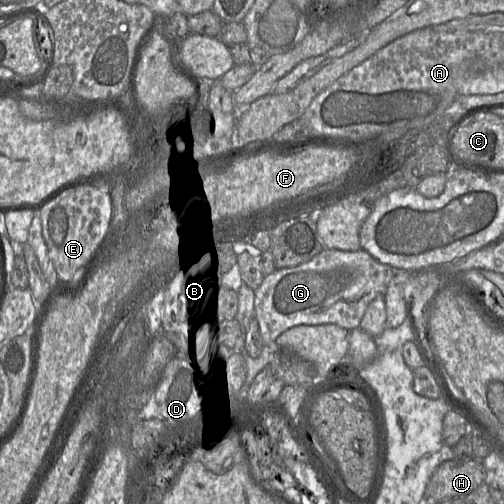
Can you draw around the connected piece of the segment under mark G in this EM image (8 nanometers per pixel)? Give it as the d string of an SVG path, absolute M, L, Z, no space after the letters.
M323 249L303 264L274 271L264 277L254 294L255 318L263 345L274 346L279 335L296 326L334 324L347 331L359 328L368 304L384 295L394 275L395 270L392 267L380 263L362 249L354 252Z

